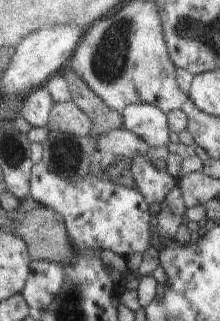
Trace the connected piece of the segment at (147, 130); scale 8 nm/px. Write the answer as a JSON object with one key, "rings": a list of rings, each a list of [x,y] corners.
{"rings":[[[135,103],[123,112],[126,127],[153,146],[169,146],[173,142],[174,127],[170,113],[151,103]]]}

